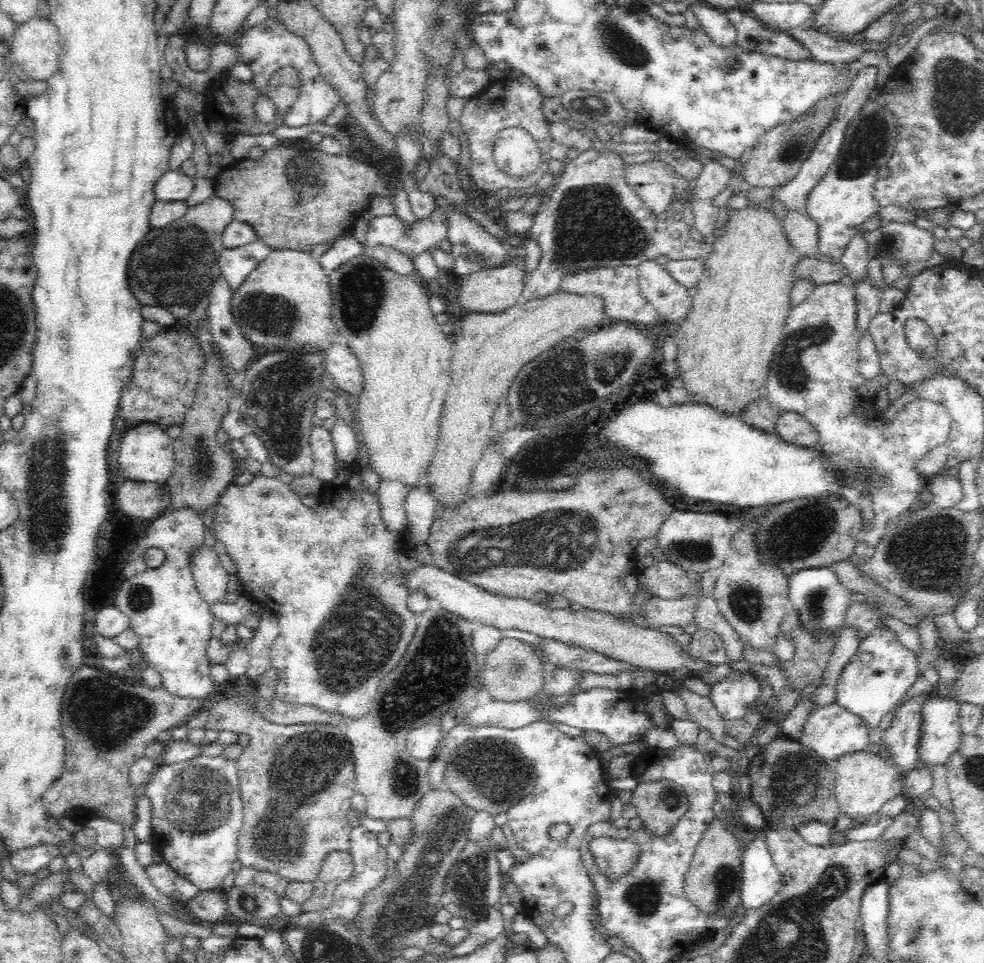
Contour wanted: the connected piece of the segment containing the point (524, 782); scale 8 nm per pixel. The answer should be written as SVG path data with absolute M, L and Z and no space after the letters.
M483 739L460 744L444 760L446 767L443 786L456 793L462 803L468 805L474 812L486 811L494 816L499 812L506 813L513 804L531 794L531 790L535 788L537 776L530 759L502 739Z

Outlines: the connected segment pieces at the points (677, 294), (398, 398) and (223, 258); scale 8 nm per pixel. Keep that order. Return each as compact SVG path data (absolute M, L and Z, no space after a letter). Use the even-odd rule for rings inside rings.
M644 260L637 266L642 296L654 307L665 323L682 322L690 312L692 297L678 284L664 264Z
M363 253L327 275L333 302L332 322L342 341L351 348L362 371L362 392L353 407L371 467L380 479L398 480L413 489L423 482L435 453L440 415L450 384L452 341L434 321L430 293L418 272L400 275L372 255Z
M258 240L233 249L223 248L220 251L217 264L222 276L228 281L232 294L270 251L272 248Z

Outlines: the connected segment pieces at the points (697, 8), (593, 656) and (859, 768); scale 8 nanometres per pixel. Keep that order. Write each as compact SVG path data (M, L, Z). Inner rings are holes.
M690 4L688 8L697 16L700 27L710 35L714 44L722 46L734 44L736 29L728 21L724 10L710 7L708 4Z
M543 638L542 650L548 654L548 660L554 666L575 668L579 672L596 672L596 674L620 674L622 662L614 662L610 657L599 652L588 652L583 648L568 645L561 640Z
M866 751L850 752L836 760L834 772L834 798L841 814L853 820L856 827L866 823L866 820L879 812L880 808L894 800L896 796L904 795L904 775L888 765L879 753Z

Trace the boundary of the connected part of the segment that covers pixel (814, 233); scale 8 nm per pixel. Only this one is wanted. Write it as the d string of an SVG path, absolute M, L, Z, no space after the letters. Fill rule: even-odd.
M802 211L788 212L783 218L783 228L788 241L796 248L800 259L818 258L818 225Z

